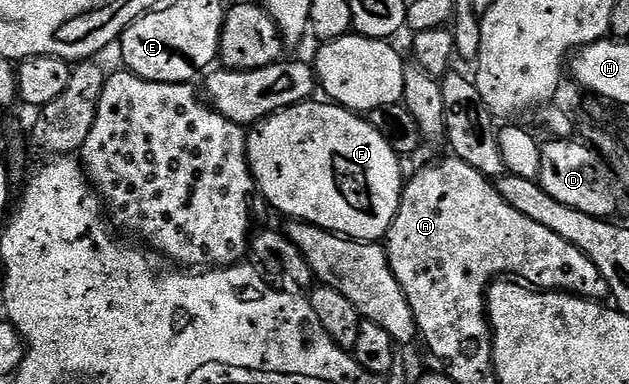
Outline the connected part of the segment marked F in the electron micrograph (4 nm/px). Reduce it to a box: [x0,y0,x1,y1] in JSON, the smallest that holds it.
[246,101,404,241]

